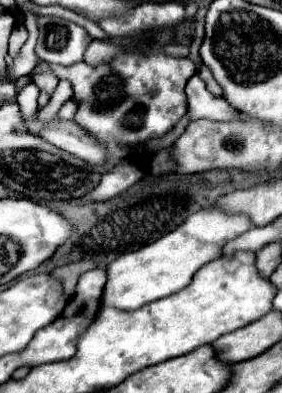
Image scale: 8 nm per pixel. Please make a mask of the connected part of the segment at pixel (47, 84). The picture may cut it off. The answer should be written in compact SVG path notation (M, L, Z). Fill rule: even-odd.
M43 71L43 73L39 73L33 81L37 83L37 87L39 87L41 91L47 91L49 97L53 95L53 91L55 91L55 87L57 87L57 83L59 83L59 79L57 79L51 71Z

